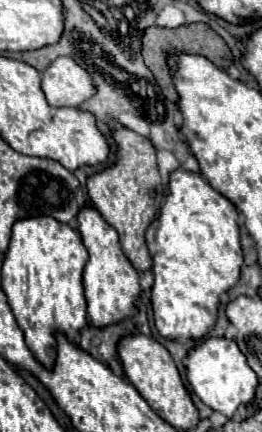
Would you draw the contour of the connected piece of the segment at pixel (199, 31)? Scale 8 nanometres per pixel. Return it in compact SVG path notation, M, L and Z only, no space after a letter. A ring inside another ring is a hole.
M190 23L190 25L180 25L176 29L164 29L164 27L148 27L142 33L142 57L146 67L152 71L160 91L170 99L170 101L178 101L178 95L174 93L174 85L170 81L170 75L162 75L162 69L166 69L166 61L164 55L168 51L174 53L194 53L194 55L204 55L206 59L210 59L214 65L218 65L220 69L226 69L232 63L232 53L228 49L228 45L224 43L224 39L212 31L206 23Z

